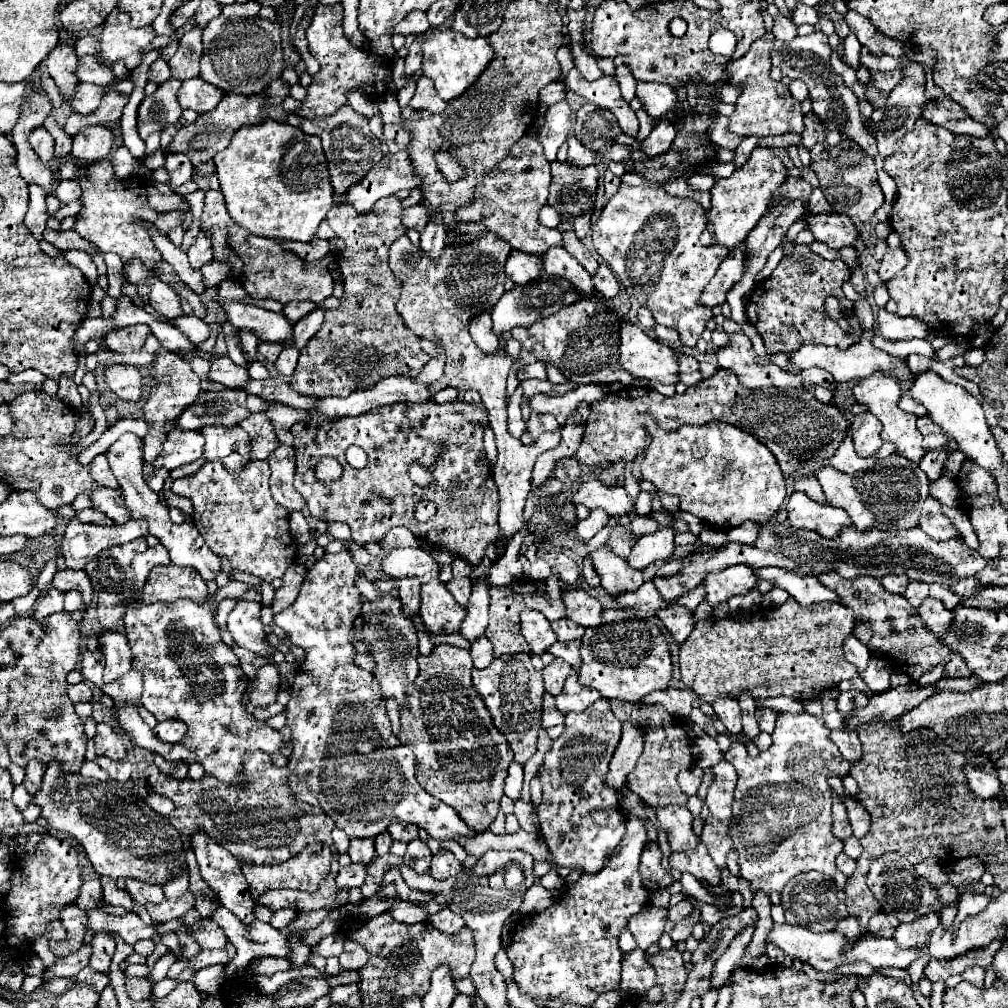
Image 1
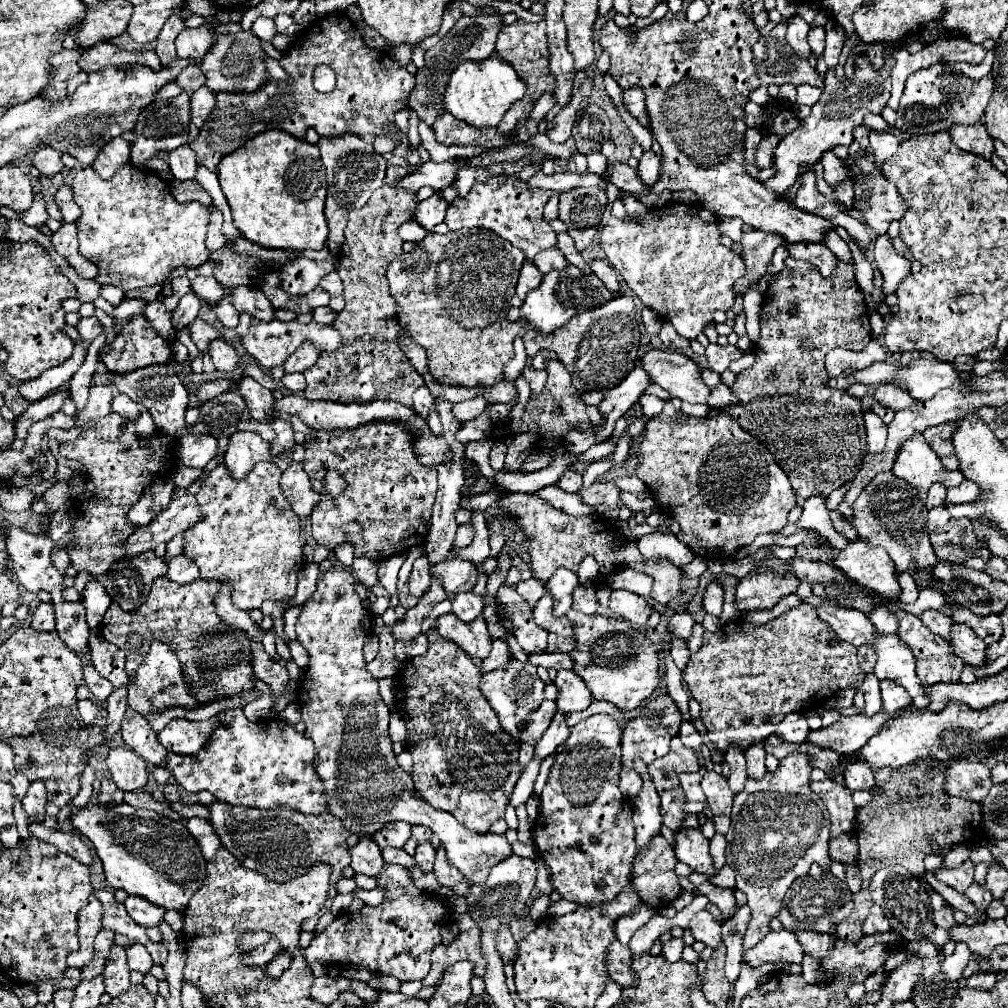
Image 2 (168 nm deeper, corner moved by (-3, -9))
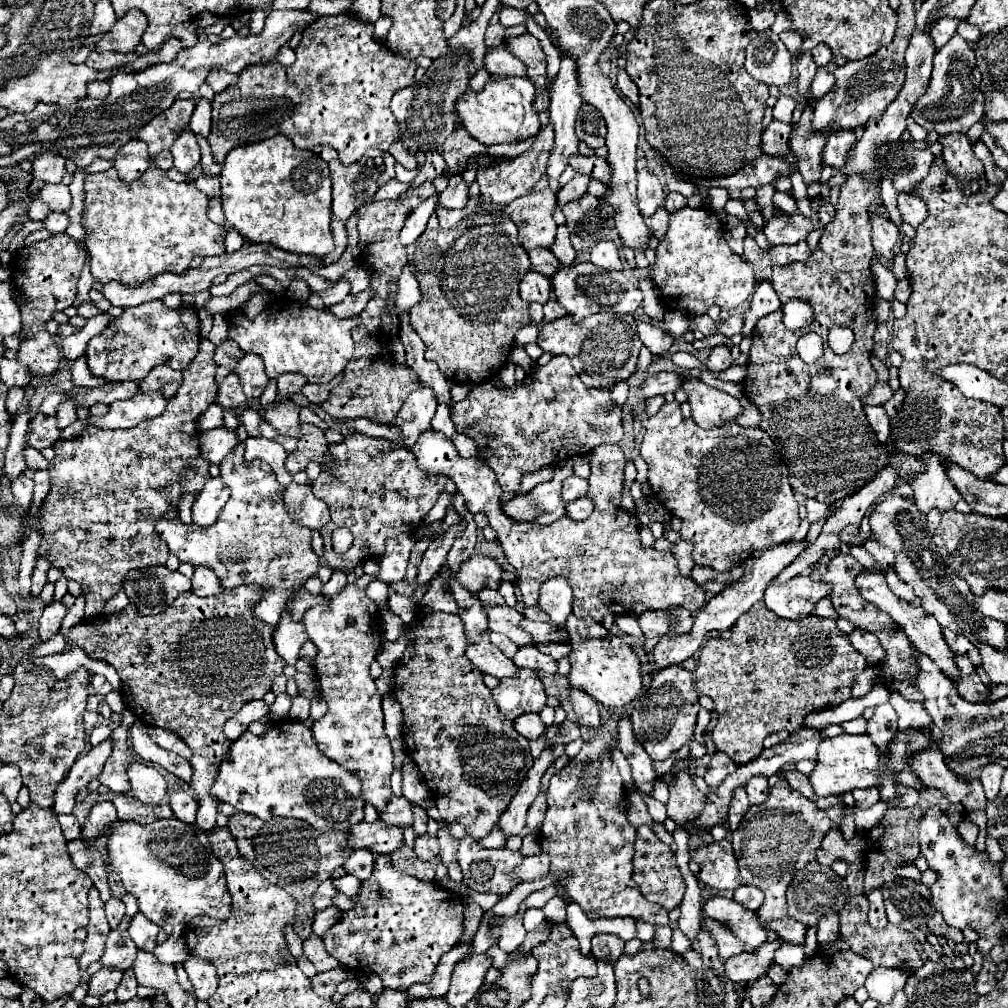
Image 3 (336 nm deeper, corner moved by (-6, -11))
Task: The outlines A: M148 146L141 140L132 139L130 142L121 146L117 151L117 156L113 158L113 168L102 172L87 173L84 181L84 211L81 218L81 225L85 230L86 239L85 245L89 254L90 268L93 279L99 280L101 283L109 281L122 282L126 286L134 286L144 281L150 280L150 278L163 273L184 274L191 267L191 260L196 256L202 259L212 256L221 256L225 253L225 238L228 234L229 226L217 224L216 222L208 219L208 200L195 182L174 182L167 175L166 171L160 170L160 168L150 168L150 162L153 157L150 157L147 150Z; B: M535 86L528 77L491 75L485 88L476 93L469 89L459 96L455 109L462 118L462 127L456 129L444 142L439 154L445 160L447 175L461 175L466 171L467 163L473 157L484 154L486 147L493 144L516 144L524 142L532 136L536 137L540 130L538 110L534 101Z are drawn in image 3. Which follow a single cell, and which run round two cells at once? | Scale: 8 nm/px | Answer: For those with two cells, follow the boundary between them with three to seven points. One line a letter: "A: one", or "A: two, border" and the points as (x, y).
A: two, border (113, 166), (117, 175), (124, 181), (137, 179), (149, 168)
B: two, border (462, 125), (473, 137), (486, 146)

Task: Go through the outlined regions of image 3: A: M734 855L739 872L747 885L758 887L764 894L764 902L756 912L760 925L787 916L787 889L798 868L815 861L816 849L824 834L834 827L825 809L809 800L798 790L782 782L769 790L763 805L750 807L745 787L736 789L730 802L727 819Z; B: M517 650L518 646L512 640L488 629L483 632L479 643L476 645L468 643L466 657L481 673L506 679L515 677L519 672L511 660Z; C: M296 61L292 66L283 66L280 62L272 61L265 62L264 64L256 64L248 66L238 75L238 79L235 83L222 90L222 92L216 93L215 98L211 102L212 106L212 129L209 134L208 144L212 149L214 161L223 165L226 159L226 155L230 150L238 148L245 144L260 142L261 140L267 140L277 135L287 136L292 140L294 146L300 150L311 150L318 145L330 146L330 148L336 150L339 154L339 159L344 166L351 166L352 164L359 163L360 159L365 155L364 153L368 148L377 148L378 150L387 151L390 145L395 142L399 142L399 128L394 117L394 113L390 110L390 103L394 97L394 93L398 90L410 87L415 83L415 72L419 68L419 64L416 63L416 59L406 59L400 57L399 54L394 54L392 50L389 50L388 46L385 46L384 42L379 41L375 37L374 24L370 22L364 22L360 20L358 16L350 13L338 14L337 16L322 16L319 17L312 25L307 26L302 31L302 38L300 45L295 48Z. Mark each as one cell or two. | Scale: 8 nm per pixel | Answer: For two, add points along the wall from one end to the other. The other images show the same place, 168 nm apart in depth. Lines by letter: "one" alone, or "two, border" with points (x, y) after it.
A: two, border (749, 806), (737, 827), (730, 832)
B: two, border (491, 631), (488, 634), (488, 640), (510, 658)
C: one

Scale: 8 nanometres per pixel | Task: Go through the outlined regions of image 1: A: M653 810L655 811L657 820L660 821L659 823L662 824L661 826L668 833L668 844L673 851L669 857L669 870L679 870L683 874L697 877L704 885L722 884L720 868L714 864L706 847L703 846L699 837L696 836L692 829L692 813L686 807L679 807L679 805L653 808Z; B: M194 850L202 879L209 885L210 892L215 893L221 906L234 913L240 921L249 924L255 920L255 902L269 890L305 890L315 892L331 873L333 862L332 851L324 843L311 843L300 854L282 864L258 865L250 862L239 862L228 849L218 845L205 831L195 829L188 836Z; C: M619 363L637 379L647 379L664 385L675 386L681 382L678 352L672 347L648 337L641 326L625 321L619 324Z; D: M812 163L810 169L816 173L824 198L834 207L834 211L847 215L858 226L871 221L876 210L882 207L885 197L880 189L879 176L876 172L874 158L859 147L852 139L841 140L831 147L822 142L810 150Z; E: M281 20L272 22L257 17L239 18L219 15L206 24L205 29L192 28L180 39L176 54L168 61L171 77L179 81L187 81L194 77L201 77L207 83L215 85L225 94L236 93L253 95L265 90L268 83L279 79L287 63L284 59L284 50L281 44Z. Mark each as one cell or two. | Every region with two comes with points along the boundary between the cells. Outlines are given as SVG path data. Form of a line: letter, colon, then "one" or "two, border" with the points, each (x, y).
A: two, border (700, 841), (693, 850), (673, 852)
B: two, border (240, 862), (239, 869), (247, 882), (249, 896), (255, 901)
C: one
D: one
E: two, border (203, 29), (200, 37), (202, 51), (198, 65), (199, 75)

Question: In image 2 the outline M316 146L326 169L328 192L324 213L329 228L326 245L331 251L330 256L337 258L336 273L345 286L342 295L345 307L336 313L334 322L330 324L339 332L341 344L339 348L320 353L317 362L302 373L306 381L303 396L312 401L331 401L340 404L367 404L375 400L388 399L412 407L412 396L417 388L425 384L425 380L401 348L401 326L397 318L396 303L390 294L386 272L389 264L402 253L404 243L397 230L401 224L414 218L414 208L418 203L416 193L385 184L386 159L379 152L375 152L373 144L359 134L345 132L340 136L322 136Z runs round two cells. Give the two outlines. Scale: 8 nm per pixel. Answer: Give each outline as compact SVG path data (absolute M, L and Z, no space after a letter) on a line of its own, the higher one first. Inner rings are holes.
M345 132L340 136L322 136L316 145L320 158L326 169L327 194L325 202L325 217L329 228L326 245L331 251L330 256L337 258L344 241L344 231L351 211L362 208L366 200L385 184L387 161L382 154L375 152L372 143L353 132Z
M384 185L381 188L378 188L376 192L373 192L372 196L369 200L366 200L366 203L362 208L356 209L356 211L351 211L348 217L347 225L344 231L344 241L342 241L341 251L337 257L336 263L336 273L341 277L342 284L345 286L345 292L342 297L345 301L345 307L341 312L336 313L336 317L333 323L330 324L337 332L339 332L341 338L341 344L339 348L332 350L325 350L320 353L317 362L310 366L308 370L305 370L302 374L304 375L306 381L306 388L304 390L303 396L312 401L331 401L332 403L340 403L340 404L367 404L368 402L373 402L375 400L385 401L388 399L390 401L399 402L399 404L403 404L403 406L412 407L412 396L420 386L425 384L425 380L421 374L417 370L415 370L415 366L411 364L411 360L407 357L405 350L401 348L401 326L399 325L397 318L397 307L396 303L394 303L394 298L391 297L390 287L388 280L386 279L387 267L397 256L400 256L402 253L403 240L399 236L399 226L401 224L405 224L409 222L412 218L414 218L414 208L416 207L416 203L418 200L416 199L415 192L408 192L404 190L399 190L392 185Z

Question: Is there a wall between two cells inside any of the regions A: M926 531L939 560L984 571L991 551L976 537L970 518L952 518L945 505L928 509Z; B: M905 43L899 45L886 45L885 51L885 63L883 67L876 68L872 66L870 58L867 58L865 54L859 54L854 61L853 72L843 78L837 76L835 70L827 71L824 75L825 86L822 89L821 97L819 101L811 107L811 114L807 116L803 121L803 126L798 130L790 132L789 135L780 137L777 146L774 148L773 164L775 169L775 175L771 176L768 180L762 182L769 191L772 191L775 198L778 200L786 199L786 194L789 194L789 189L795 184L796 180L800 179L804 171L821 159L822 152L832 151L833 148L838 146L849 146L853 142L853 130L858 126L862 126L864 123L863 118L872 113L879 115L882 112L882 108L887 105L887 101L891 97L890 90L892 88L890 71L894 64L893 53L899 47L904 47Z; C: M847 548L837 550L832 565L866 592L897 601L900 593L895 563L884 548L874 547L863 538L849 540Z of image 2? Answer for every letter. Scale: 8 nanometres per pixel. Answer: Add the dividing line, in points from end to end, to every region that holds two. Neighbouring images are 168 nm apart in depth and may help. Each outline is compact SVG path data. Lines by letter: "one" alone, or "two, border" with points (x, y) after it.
A: one
B: one
C: one

